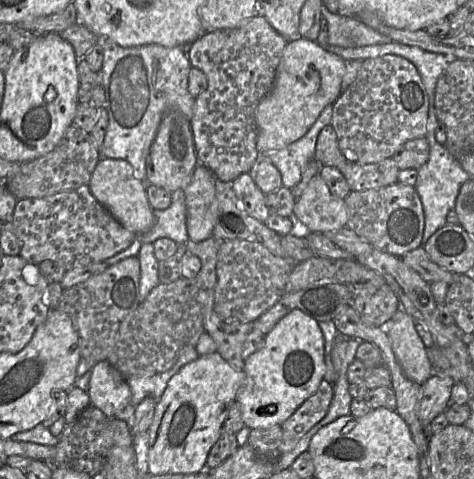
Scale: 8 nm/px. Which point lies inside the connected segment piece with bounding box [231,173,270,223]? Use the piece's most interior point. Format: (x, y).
(252, 198)

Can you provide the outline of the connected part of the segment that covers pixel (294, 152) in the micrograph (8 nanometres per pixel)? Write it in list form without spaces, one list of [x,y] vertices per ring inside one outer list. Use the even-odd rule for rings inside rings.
[[[333,104],[327,105],[308,132],[280,150],[260,153],[281,173],[282,185],[291,189],[298,184],[307,163],[315,158],[318,135],[332,119]]]

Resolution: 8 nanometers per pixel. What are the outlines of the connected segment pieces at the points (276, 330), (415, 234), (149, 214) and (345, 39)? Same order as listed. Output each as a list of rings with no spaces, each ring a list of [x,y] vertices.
[[[292,310],[265,336],[263,346],[245,360],[245,383],[236,399],[245,426],[264,429],[286,421],[318,390],[325,372],[325,340],[318,322],[301,310]]]
[[[395,183],[390,186],[351,191],[345,198],[347,227],[375,248],[401,257],[421,246],[424,235],[424,210],[414,186]]]
[[[101,158],[97,163],[89,187],[94,197],[129,231],[136,235],[148,232],[155,223],[146,183],[139,180],[132,165],[123,159]]]
[[[324,4],[321,13],[328,25],[329,46],[356,48],[392,42],[389,37],[365,25],[355,17],[330,12]]]

